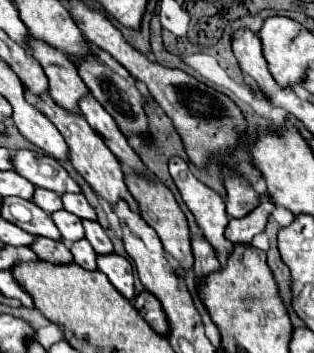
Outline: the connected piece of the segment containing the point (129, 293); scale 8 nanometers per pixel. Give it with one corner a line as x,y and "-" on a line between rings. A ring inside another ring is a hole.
112,253
112,255
100,255
98,257
98,269
110,279
110,283
128,299
132,301
136,297
134,289
134,275
132,275
132,265
128,259

